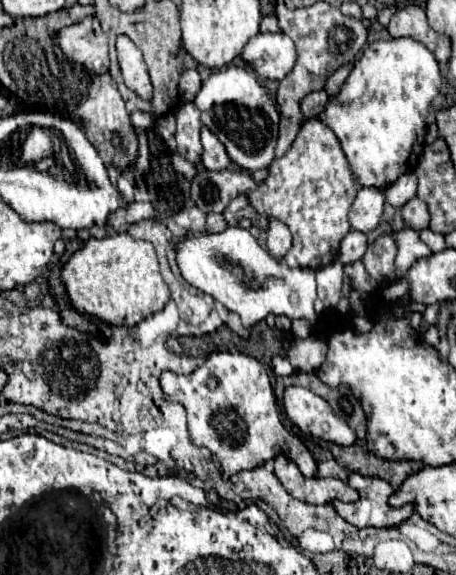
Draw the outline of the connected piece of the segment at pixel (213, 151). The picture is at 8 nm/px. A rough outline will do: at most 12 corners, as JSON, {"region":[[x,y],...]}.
{"region":[[202,126],[202,164],[226,170],[232,160],[224,144]]}

